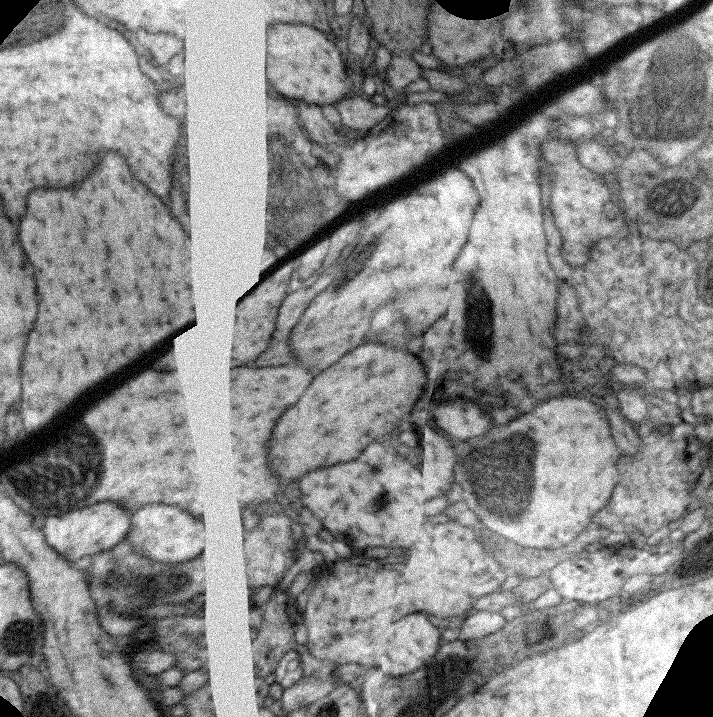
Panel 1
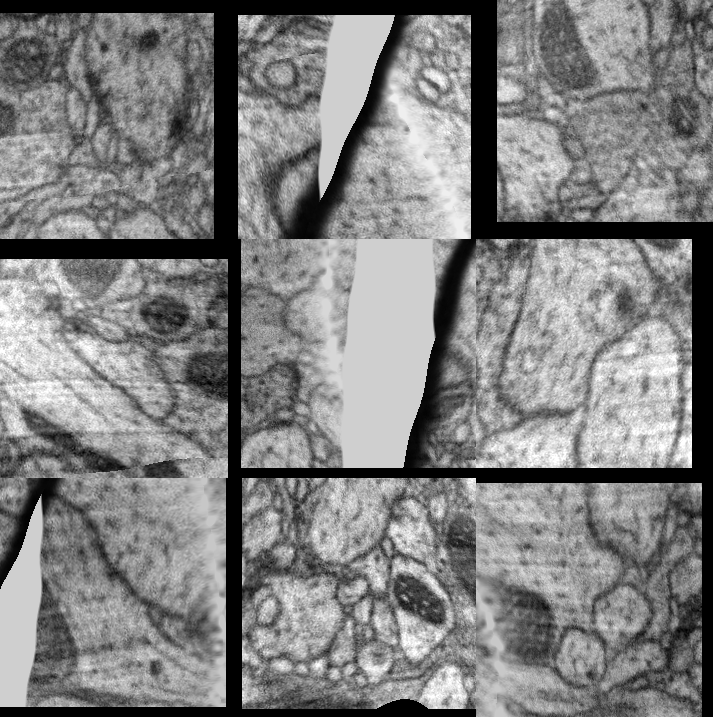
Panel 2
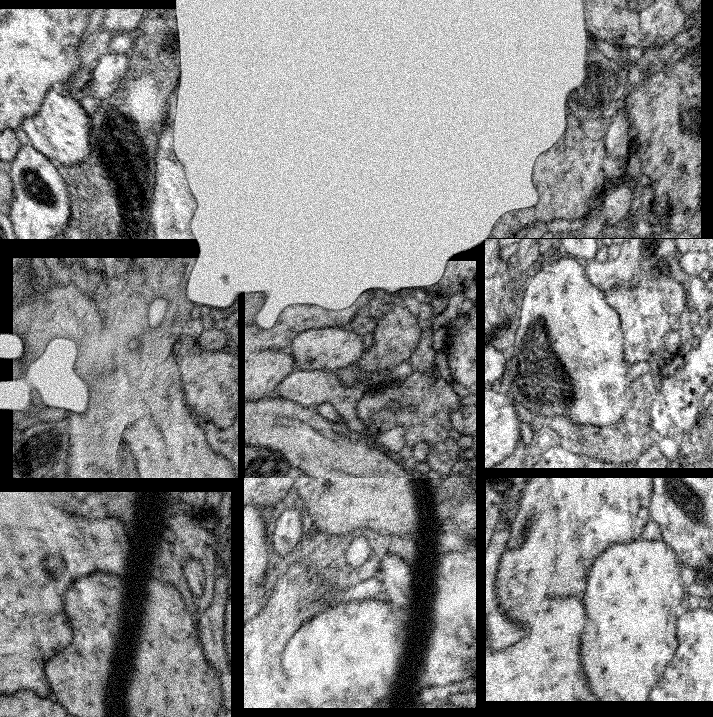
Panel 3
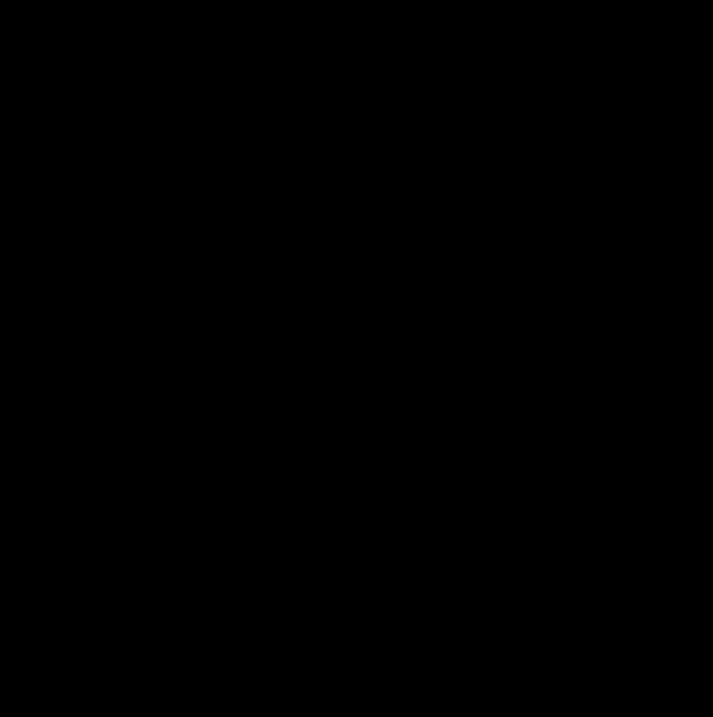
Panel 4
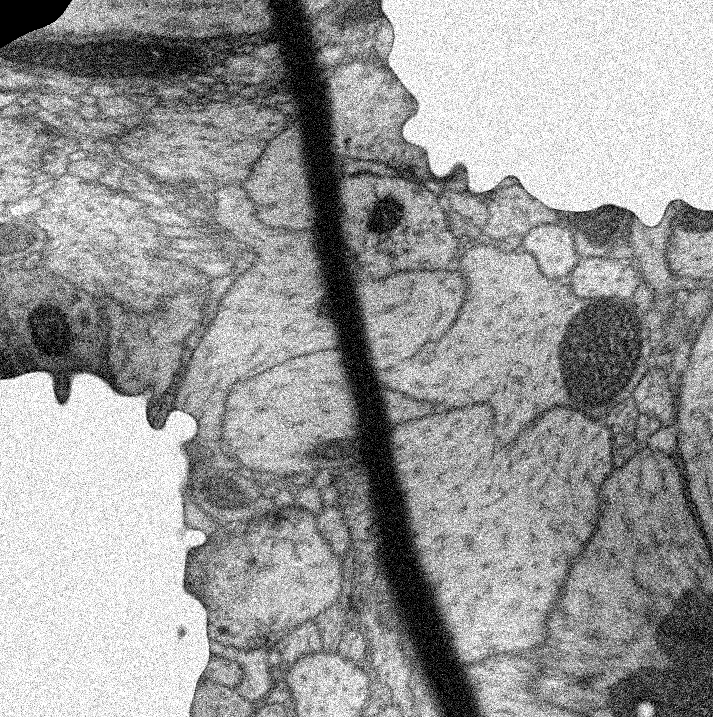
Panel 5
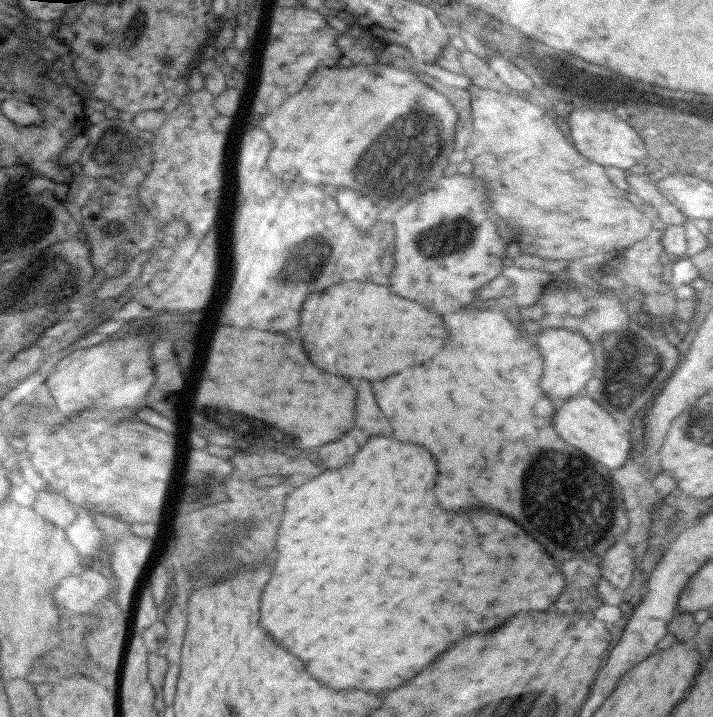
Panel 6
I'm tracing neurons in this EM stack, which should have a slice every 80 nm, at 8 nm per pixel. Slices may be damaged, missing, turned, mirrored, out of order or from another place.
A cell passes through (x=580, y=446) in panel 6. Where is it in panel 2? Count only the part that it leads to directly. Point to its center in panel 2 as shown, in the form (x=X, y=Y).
(x=582, y=659)

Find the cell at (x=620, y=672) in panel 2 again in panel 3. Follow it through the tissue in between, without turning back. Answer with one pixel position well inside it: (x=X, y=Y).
(x=309, y=389)

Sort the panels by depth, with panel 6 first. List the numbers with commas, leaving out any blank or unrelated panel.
6, 5, 1, 3, 2

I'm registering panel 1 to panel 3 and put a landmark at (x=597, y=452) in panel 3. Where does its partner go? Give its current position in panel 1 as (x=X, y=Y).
(x=491, y=550)

